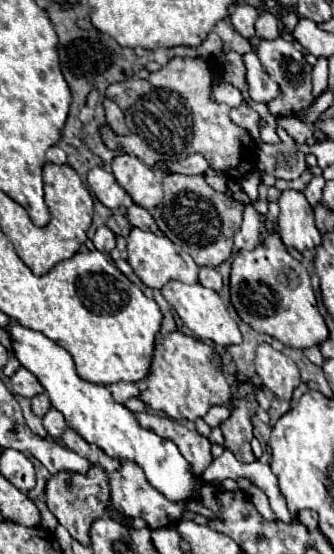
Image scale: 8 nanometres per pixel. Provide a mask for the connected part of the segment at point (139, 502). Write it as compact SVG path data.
M124 461L122 467L114 473L108 475L110 479L110 491L112 491L112 505L116 507L116 511L128 515L128 517L142 517L150 529L158 529L158 527L174 527L182 513L184 513L184 501L168 501L162 493L158 493L144 477L144 471L130 461Z

